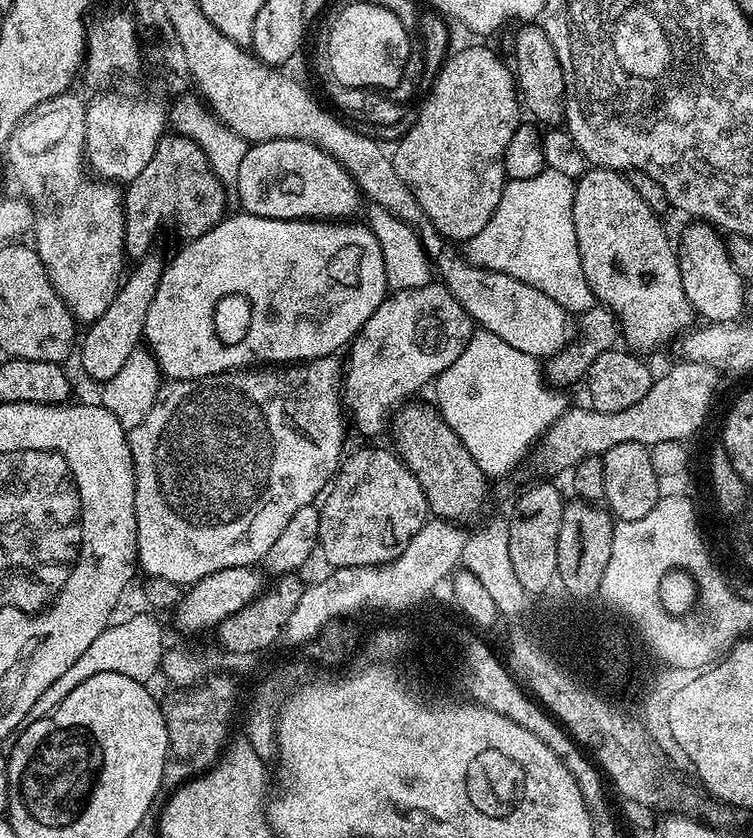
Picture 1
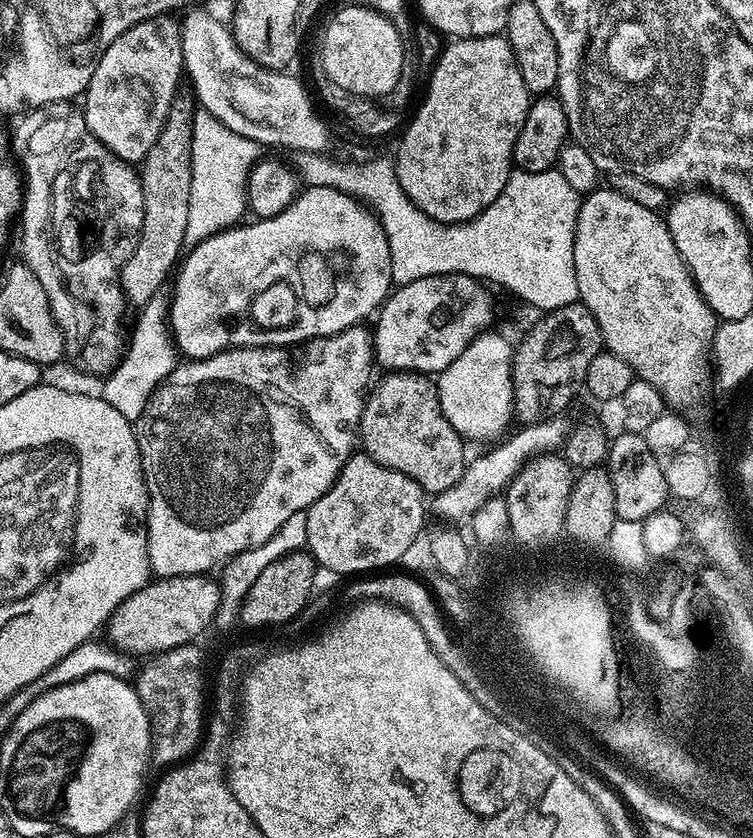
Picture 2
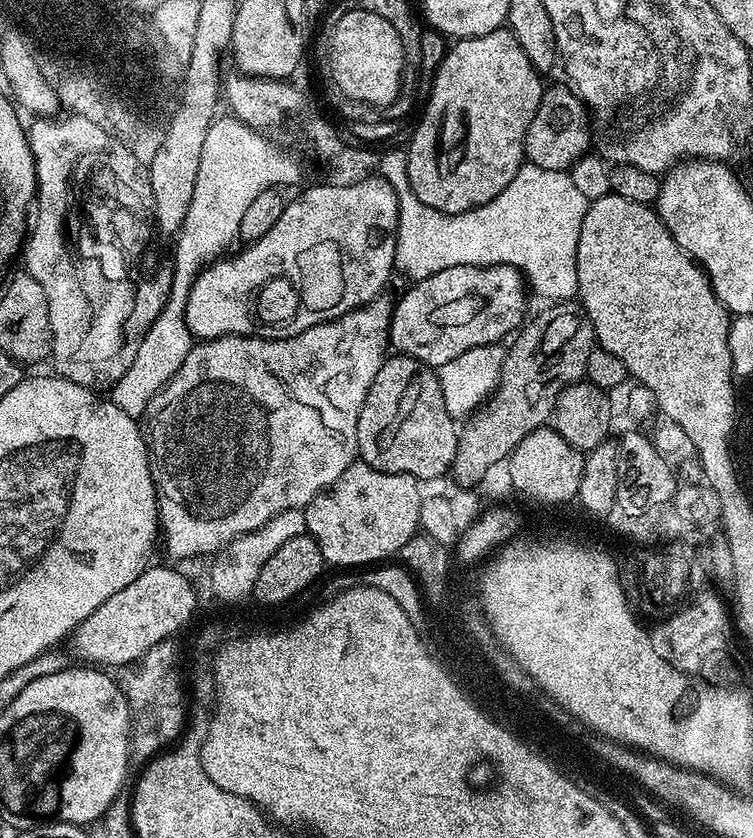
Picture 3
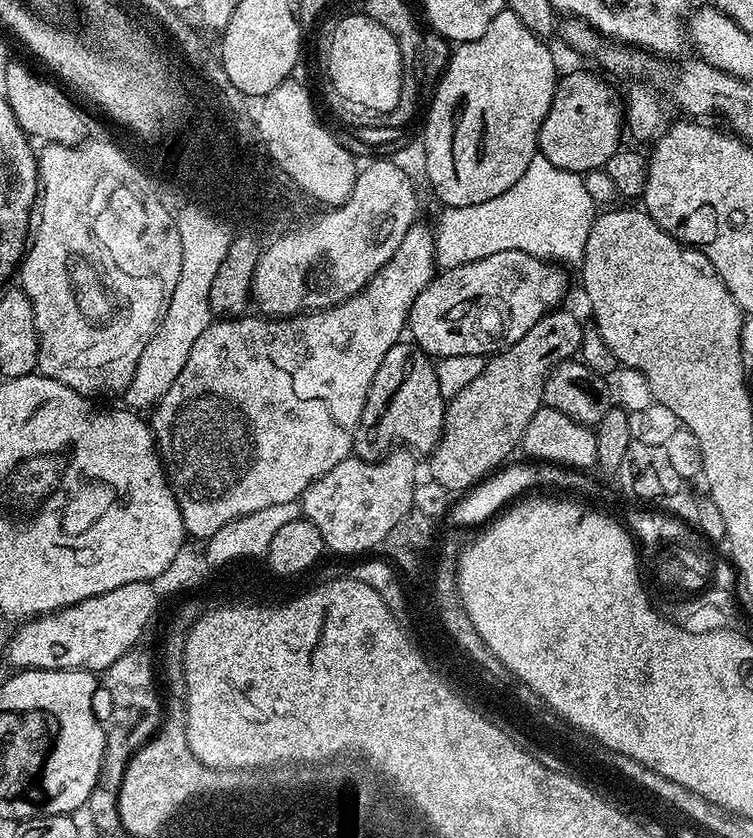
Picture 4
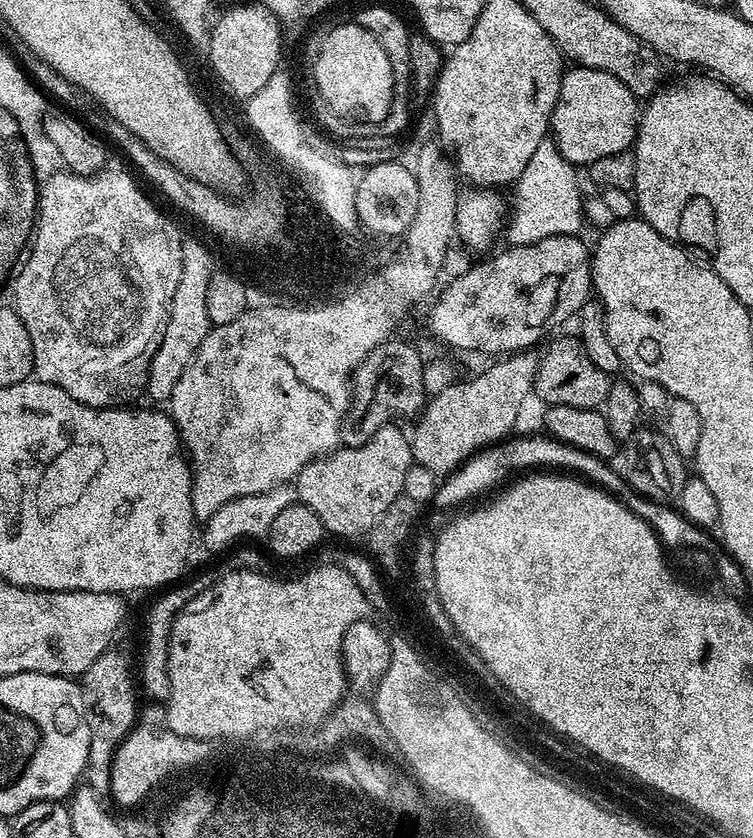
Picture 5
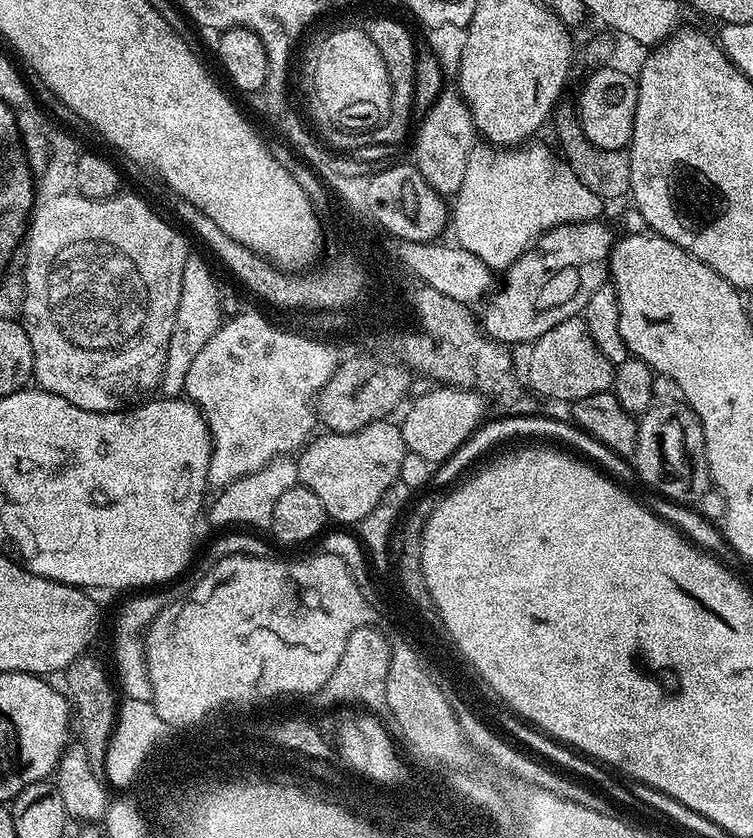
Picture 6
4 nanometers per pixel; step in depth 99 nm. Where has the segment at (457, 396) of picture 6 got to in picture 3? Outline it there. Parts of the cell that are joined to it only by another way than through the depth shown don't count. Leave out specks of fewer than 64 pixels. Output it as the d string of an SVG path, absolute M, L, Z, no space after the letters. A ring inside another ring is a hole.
M556 302L531 320L532 317L519 329L518 335L511 341L513 344L507 345L495 392L467 417L465 424L468 425L459 429L460 441L454 454L450 476L460 484L479 485L490 466L507 460L518 446L518 442L526 438L526 434L545 427L553 419L560 392L566 386L585 379L587 359L598 345L594 326L584 313L583 307L576 302Z

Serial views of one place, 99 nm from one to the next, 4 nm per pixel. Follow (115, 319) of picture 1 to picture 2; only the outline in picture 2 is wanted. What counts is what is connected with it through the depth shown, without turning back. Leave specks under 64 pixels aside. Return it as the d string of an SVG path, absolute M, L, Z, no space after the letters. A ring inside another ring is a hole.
M174 106L169 110L161 136L146 154L138 173L144 195L145 217L142 218L138 246L134 246L134 254L130 254L120 271L125 301L131 307L133 304L136 310L161 295L160 287L169 283L186 248L186 214L190 206L192 177L192 112L189 109Z

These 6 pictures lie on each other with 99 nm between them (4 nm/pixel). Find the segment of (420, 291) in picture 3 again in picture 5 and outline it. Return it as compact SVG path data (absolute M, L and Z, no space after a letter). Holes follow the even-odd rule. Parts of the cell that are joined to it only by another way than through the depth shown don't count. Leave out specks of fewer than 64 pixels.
M579 235L574 236L551 236L542 238L533 244L517 244L509 247L509 252L500 252L493 260L484 260L481 264L476 264L473 268L468 268L457 280L452 280L444 288L444 293L440 297L435 297L436 305L432 308L432 313L428 316L428 324L432 327L432 332L444 344L449 344L452 348L461 348L464 352L500 352L496 354L515 354L531 349L531 344L536 344L547 332L555 333L559 324L564 324L568 319L575 317L580 308L590 299L592 286L592 261L590 259L589 245L584 245L580 241Z

